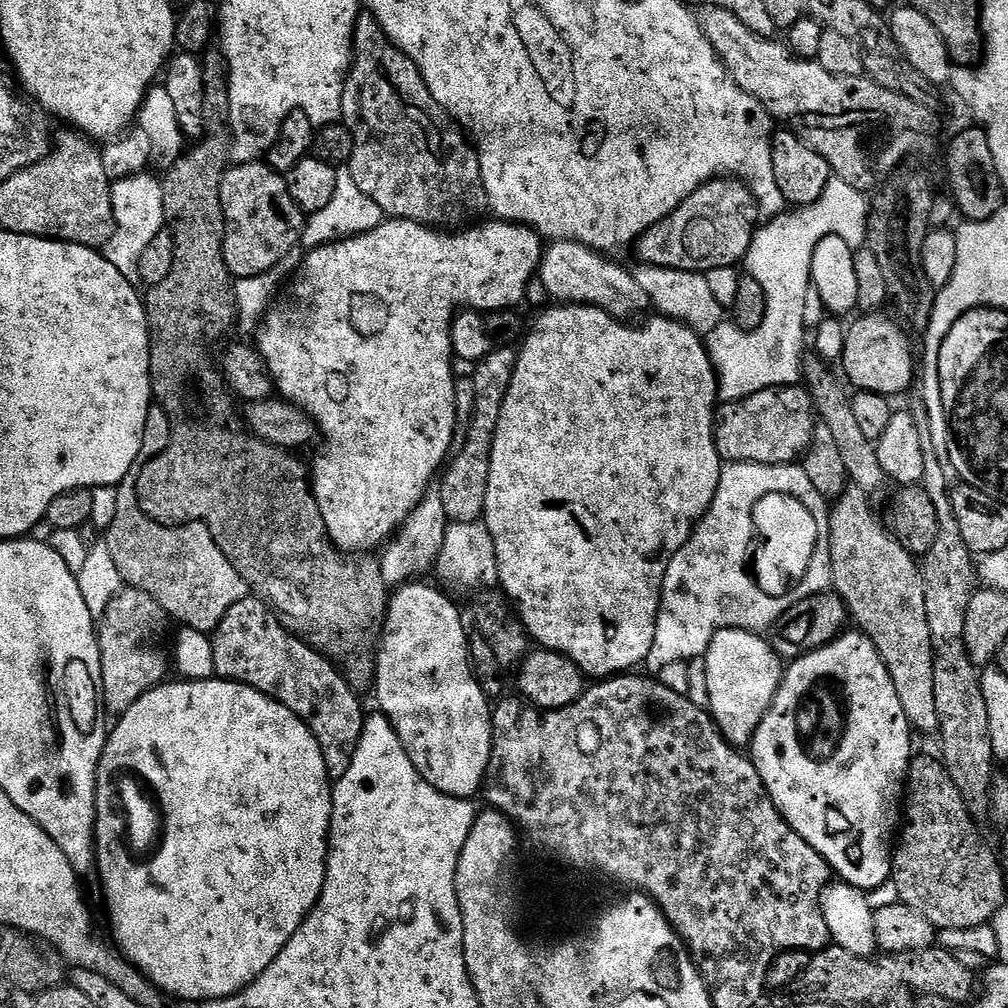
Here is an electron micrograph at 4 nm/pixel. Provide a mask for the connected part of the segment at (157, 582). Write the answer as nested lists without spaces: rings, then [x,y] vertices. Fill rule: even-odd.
[[[127,485],[126,498],[121,496],[118,500],[118,514],[114,514],[114,522],[107,530],[106,543],[121,581],[150,595],[183,627],[215,633],[230,606],[249,597],[248,584],[222,554],[204,523],[161,526],[142,511],[136,485]]]

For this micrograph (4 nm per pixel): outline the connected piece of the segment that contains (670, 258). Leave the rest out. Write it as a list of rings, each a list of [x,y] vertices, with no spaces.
[[[732,178],[709,180],[707,184],[694,190],[694,194],[682,201],[666,219],[643,232],[635,241],[636,252],[642,258],[640,260],[645,265],[703,274],[720,267],[736,268],[739,260],[741,263],[750,250],[752,235],[758,227],[758,207],[748,184],[746,186],[740,180],[728,179]]]

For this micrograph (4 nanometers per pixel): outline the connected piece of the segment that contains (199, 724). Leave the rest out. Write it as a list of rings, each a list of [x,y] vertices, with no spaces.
[[[213,678],[211,680],[184,680],[180,684],[165,682],[156,688],[151,688],[130,710],[126,710],[115,721],[116,729],[107,733],[104,742],[104,753],[100,759],[100,765],[96,771],[96,863],[98,865],[98,876],[104,883],[104,896],[108,899],[108,912],[112,915],[112,936],[116,939],[115,947],[124,951],[124,956],[131,967],[136,968],[165,996],[177,996],[180,1000],[221,1000],[227,996],[239,996],[245,988],[249,988],[254,981],[278,958],[278,954],[290,942],[290,938],[302,926],[302,922],[308,916],[308,911],[316,907],[322,894],[322,886],[326,878],[326,866],[328,865],[328,831],[332,828],[332,790],[328,767],[324,761],[324,755],[320,749],[320,743],[314,738],[312,731],[307,728],[301,720],[284,704],[280,704],[271,696],[264,696],[258,690],[254,690],[245,684],[238,684],[234,680],[222,680]]]

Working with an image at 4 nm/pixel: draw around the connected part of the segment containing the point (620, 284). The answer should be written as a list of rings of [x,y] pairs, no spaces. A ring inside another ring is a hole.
[[[557,240],[545,247],[538,269],[538,284],[540,280],[541,286],[556,299],[553,301],[561,305],[586,304],[590,308],[600,308],[617,318],[632,318],[628,316],[649,307],[648,298],[639,288],[631,271],[628,273],[626,269],[619,268],[618,265],[611,264],[608,260],[611,259],[607,255],[597,252],[595,248],[588,248],[585,244],[579,244],[573,240]]]

